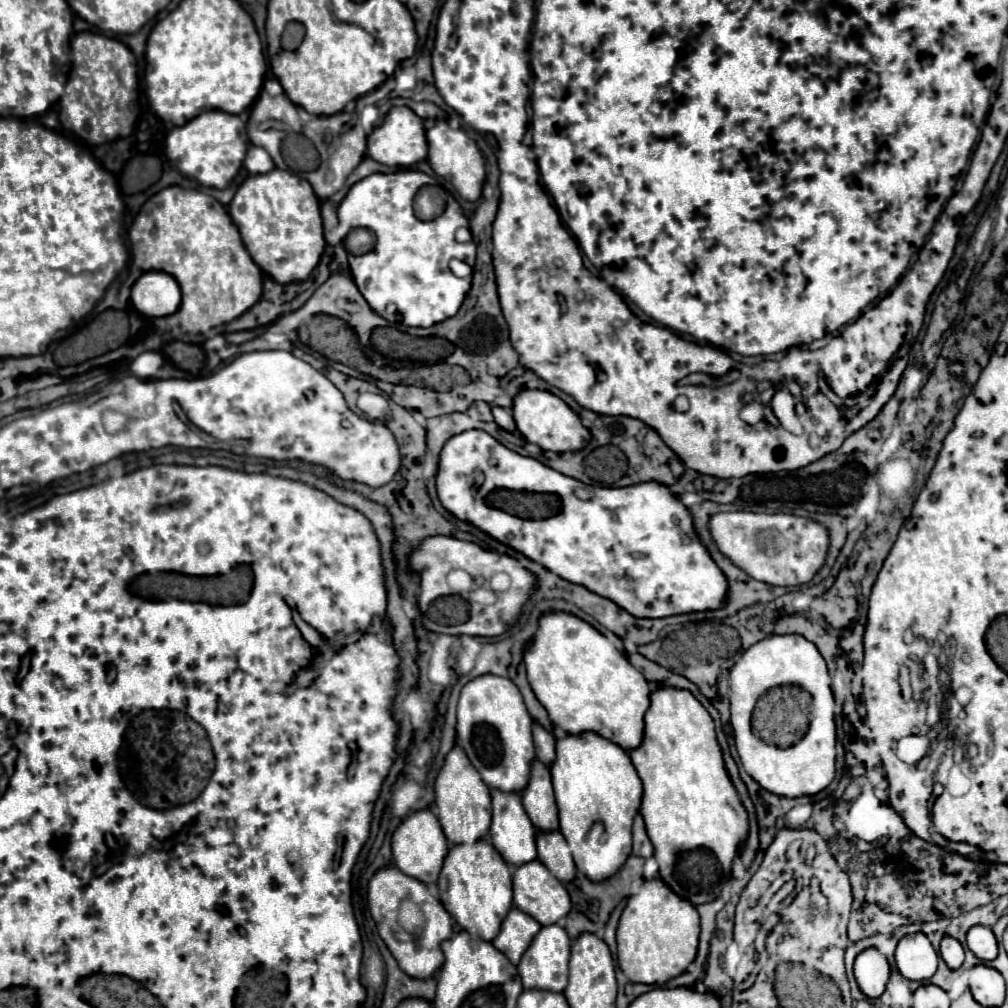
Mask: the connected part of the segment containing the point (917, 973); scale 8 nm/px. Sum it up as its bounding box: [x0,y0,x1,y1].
[896,933,938,981]

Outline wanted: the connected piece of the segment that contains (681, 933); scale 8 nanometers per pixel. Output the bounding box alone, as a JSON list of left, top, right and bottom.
[616,877,700,983]

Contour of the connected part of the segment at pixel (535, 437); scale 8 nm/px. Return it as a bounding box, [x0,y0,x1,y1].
[512,389,590,453]

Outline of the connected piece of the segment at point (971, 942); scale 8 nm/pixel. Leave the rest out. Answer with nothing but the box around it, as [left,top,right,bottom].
[968,925,998,961]

